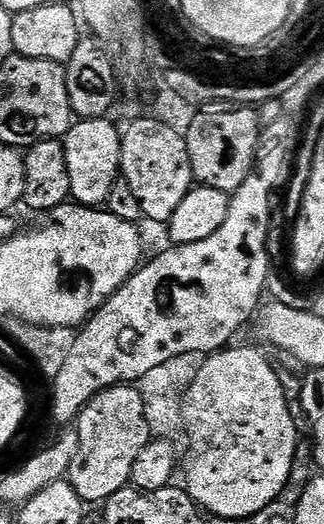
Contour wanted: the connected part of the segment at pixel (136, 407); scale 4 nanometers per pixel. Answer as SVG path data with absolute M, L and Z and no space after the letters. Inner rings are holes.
M119 385L98 392L78 414L79 445L72 458L68 482L83 504L105 504L118 491L127 490L136 457L150 444L152 432L144 413L144 397L137 386Z

